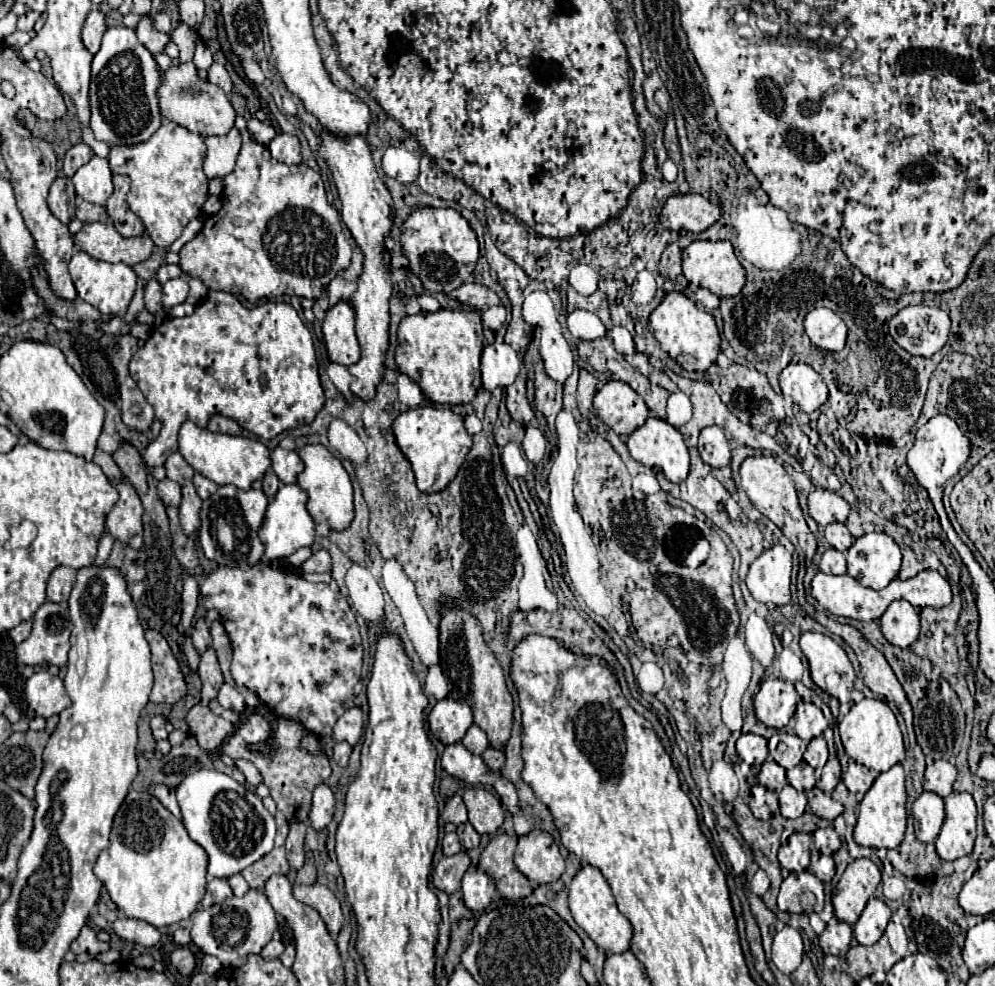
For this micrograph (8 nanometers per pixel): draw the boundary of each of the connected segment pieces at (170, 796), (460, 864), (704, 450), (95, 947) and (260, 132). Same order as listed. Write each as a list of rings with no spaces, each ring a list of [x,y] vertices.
[[[151,785],[151,787],[147,789],[147,793],[153,795],[153,797],[157,797],[177,819],[181,817],[181,815],[179,815],[179,805],[177,805],[177,799],[175,799],[175,791],[173,791],[173,789],[169,789],[169,787],[165,787],[165,785]]]
[[[459,851],[457,855],[451,855],[451,857],[443,855],[433,869],[433,875],[431,875],[433,885],[451,895],[461,889],[461,879],[467,869],[469,869],[469,857],[465,851]]]
[[[711,425],[711,427],[705,427],[699,435],[699,455],[701,459],[715,467],[715,469],[723,469],[723,467],[729,467],[731,465],[731,447],[729,447],[729,441],[725,437],[725,431],[717,425]]]
[[[83,927],[79,937],[71,943],[71,951],[75,955],[79,953],[89,953],[89,955],[97,955],[97,953],[106,952],[110,949],[108,942],[101,942],[97,939],[97,933],[91,927]]]
[[[251,117],[251,119],[247,121],[247,129],[249,129],[249,133],[253,135],[253,139],[259,141],[259,143],[263,143],[263,145],[269,145],[269,141],[275,137],[275,129],[273,129],[271,125],[261,123],[261,121],[255,119],[255,117]]]

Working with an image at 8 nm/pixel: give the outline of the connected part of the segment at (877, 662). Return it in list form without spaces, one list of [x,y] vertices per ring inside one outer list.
[[[815,613],[815,619],[827,627],[831,633],[839,635],[857,655],[857,661],[861,665],[861,673],[859,679],[875,693],[883,695],[887,701],[893,701],[897,705],[897,709],[901,711],[903,719],[913,719],[913,711],[911,705],[905,697],[905,691],[901,687],[901,683],[897,681],[895,673],[891,671],[889,663],[885,661],[885,657],[853,627],[849,625],[841,625],[833,619],[829,619],[825,613]]]

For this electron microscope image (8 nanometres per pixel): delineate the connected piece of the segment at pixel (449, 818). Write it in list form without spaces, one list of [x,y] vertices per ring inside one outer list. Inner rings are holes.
[[[453,795],[451,799],[447,799],[443,819],[447,823],[455,823],[455,825],[461,825],[467,821],[467,809],[465,809],[465,803],[459,795]]]

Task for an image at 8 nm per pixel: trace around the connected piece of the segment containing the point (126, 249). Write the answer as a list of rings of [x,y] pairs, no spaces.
[[[89,223],[75,235],[75,243],[87,251],[93,259],[107,263],[137,265],[147,261],[153,253],[153,241],[149,235],[123,239],[111,223]]]

